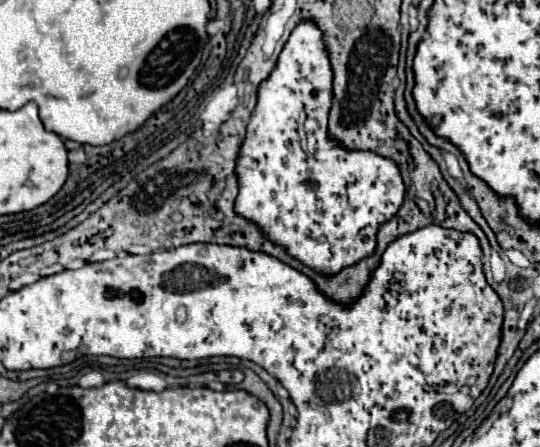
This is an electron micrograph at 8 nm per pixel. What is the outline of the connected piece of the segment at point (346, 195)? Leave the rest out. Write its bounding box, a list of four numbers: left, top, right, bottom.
[234,19,406,277]

